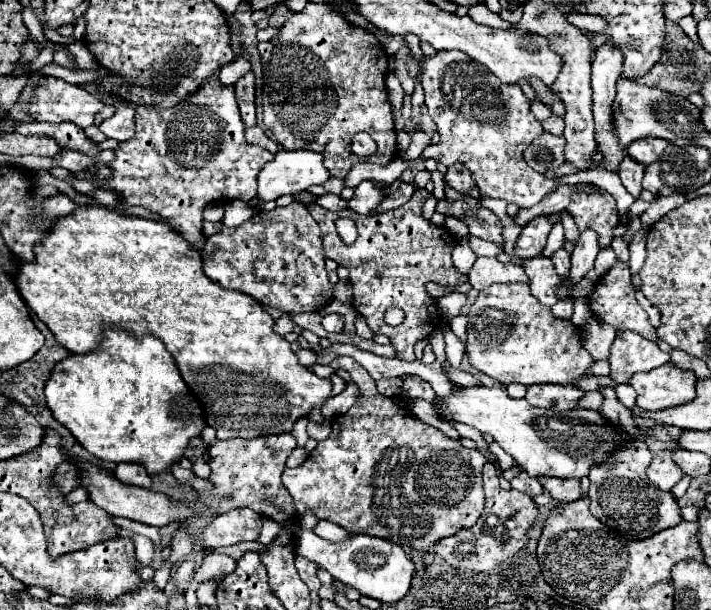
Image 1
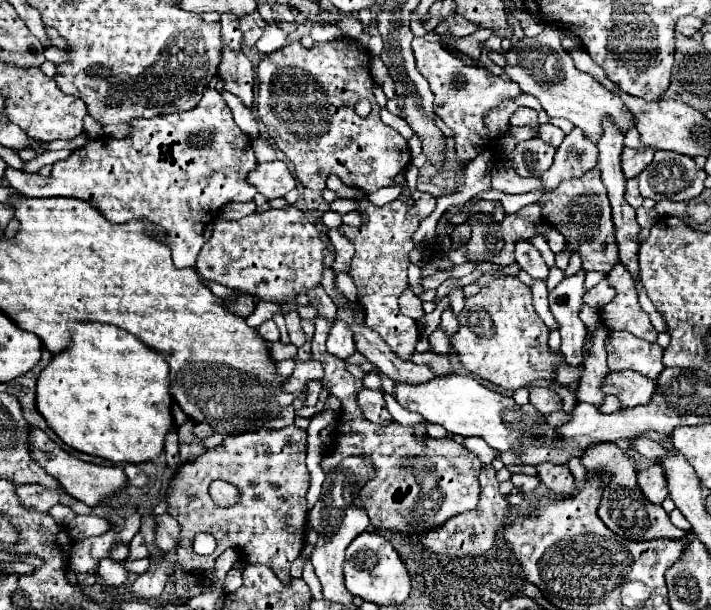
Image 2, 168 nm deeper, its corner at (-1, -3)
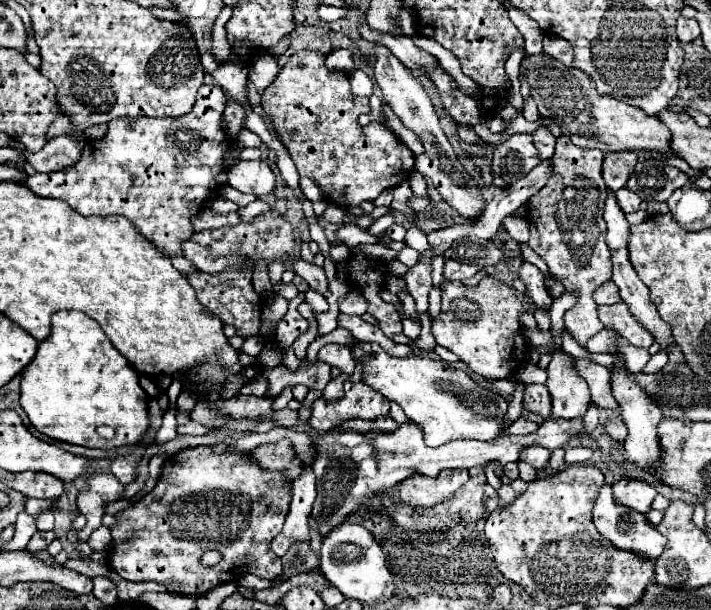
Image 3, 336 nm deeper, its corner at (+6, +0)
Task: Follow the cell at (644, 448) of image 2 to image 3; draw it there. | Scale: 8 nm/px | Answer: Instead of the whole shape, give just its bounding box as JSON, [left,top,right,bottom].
[605,411,627,441]

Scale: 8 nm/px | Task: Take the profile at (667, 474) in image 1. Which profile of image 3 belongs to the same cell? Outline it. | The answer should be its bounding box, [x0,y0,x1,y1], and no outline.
[613,479,657,513]

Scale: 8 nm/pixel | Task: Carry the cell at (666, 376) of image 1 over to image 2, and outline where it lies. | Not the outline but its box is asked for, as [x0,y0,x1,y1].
[604,370,656,408]

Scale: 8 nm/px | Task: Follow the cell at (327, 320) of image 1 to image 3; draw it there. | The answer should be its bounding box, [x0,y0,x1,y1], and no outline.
[317,343,355,377]

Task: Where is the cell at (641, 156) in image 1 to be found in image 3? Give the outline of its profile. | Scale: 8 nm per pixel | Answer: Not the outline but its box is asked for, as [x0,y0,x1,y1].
[601,153,637,191]

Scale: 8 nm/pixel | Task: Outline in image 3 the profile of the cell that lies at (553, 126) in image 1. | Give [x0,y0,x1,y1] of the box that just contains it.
[533,129,555,159]

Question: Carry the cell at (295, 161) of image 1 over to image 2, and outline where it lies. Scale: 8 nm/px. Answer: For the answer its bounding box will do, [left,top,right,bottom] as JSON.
[250,160,296,200]

